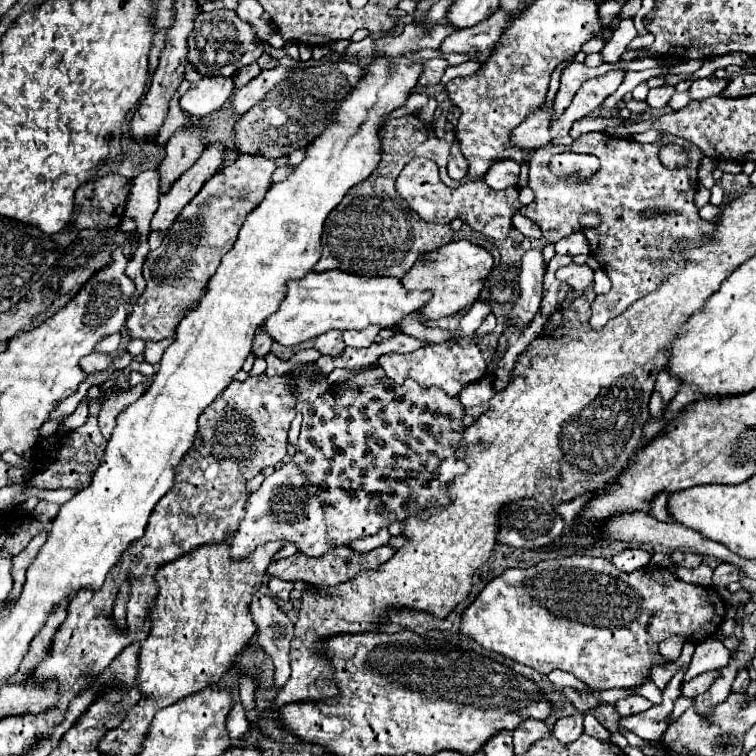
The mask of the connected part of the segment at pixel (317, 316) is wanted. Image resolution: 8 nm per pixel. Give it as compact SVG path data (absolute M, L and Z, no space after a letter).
M309 271L303 279L295 279L291 283L287 283L287 295L281 301L279 309L263 323L263 329L281 345L299 345L303 341L315 339L317 335L331 331L331 329L363 329L367 325L379 325L383 329L391 329L395 327L401 319L421 311L427 301L431 299L431 291L407 291L401 285L401 279L395 277L361 277L361 275L353 275L353 273L345 273L345 271Z

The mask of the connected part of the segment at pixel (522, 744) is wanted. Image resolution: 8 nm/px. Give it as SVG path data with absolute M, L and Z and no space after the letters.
M527 719L527 723L521 723L515 731L513 731L513 745L515 745L515 755L521 755L523 751L527 751L537 739L547 737L549 729L545 723L539 723L537 719Z

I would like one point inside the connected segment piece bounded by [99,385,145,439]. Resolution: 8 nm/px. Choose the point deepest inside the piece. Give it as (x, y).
(118, 399)

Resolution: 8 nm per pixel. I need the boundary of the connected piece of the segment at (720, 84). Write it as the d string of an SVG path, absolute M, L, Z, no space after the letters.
M703 77L703 79L695 79L693 85L689 87L691 99L699 101L699 99L707 99L711 95L719 95L725 87L727 87L727 79L717 79L717 77Z

